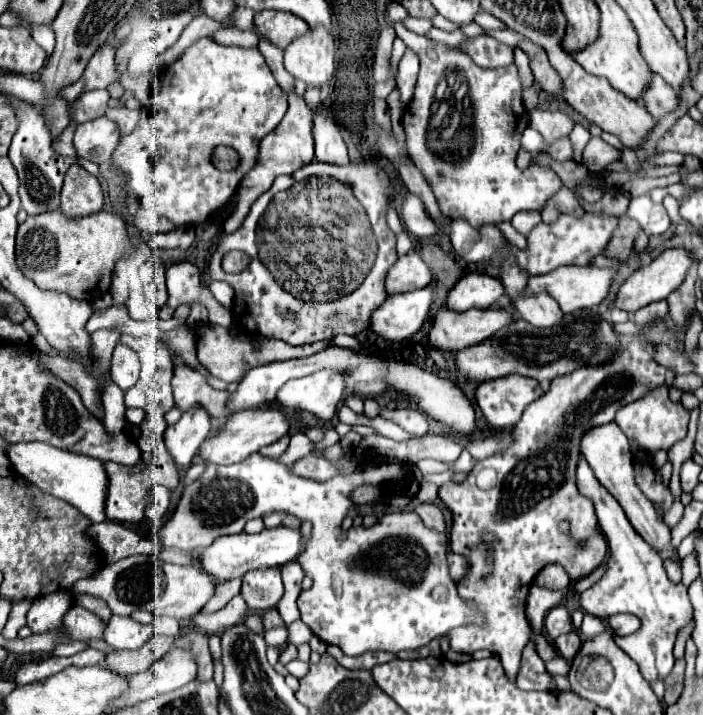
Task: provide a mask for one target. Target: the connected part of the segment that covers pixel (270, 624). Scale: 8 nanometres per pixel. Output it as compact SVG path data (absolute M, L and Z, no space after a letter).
M272 608L272 612L264 612L264 626L266 628L276 628L276 626L284 626L286 628L286 624L284 624L284 620L278 614L276 608Z

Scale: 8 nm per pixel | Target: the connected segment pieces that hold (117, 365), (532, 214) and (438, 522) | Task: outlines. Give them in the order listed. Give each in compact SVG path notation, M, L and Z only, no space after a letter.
M118 344L112 354L112 380L116 380L122 390L128 390L138 382L138 376L140 362L136 352L124 344Z
M522 210L512 218L512 224L520 234L528 234L538 222L540 222L540 212L536 210Z
M418 504L418 506L414 506L414 510L426 522L426 526L432 526L440 532L446 530L446 518L444 518L442 510L436 504Z

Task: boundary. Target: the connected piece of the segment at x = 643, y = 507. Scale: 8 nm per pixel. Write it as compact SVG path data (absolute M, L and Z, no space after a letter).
M616 422L612 424L602 424L600 428L592 428L592 432L584 432L584 438L580 442L582 454L588 460L590 468L594 470L596 478L600 480L602 486L606 486L606 490L620 502L620 506L624 508L628 520L632 522L632 526L636 528L636 532L648 542L652 544L652 548L660 548L660 558L662 560L672 560L672 552L676 552L676 548L670 544L670 530L668 526L658 520L658 514L652 506L652 502L646 500L644 492L640 492L636 480L634 480L634 468L632 468L632 454L630 454L630 446L628 446L628 438L626 434L618 428Z

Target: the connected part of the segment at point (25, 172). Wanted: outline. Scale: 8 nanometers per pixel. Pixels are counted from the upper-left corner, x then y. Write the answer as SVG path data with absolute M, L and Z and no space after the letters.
M8 98L8 100L10 100L12 110L16 112L16 118L18 118L18 130L16 130L16 134L12 138L12 146L10 146L10 160L20 176L22 208L30 216L56 210L56 208L60 208L60 190L62 190L64 174L74 164L74 160L54 152L52 134L44 124L42 112L36 106L24 104L22 100L16 100L16 98Z

